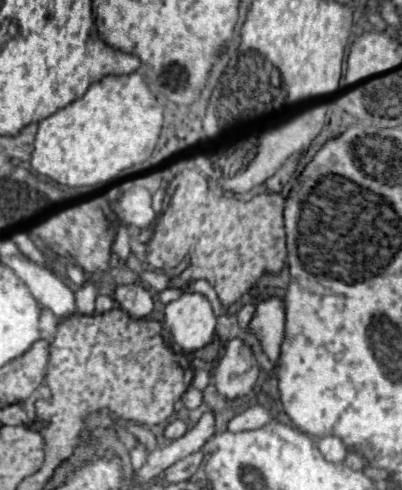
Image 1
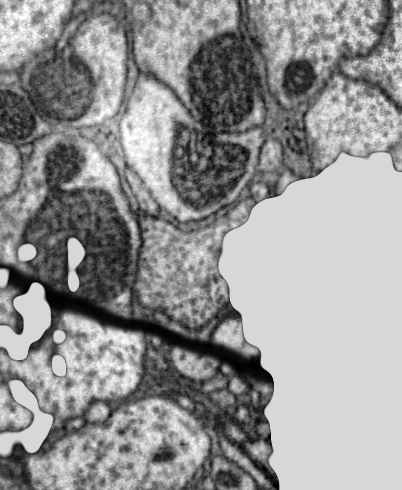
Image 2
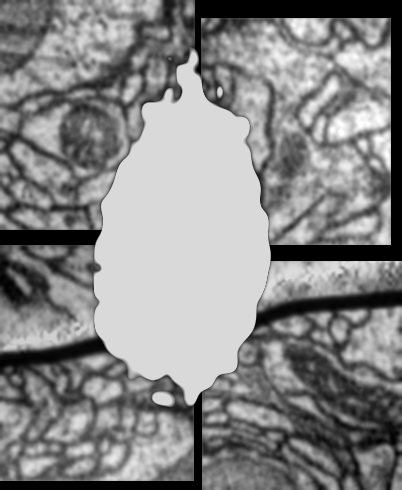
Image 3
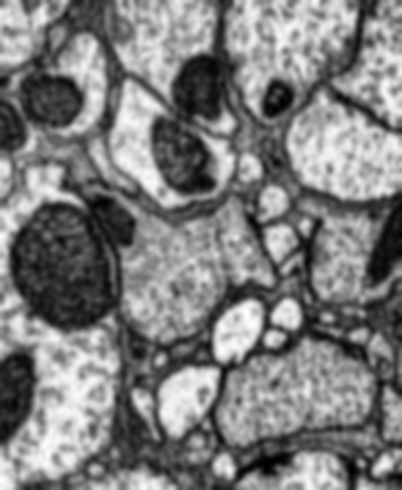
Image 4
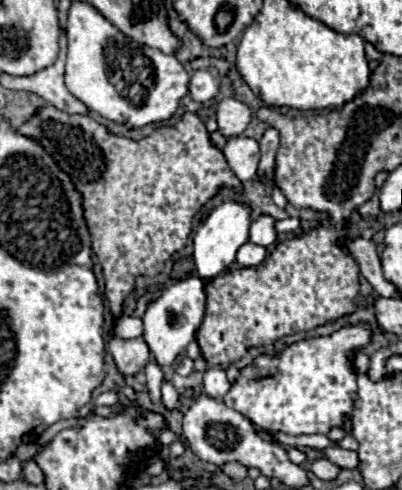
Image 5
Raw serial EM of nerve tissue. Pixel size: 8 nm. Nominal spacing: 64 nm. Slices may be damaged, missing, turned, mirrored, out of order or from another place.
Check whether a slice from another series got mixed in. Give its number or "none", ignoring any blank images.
3

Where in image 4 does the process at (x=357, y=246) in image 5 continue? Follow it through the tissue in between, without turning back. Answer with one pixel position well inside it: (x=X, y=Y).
(x=379, y=351)

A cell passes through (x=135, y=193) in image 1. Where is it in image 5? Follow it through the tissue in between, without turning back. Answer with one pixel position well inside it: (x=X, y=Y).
(x=242, y=154)

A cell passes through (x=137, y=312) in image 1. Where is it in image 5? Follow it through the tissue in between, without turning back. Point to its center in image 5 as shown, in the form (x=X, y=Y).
(x=250, y=254)

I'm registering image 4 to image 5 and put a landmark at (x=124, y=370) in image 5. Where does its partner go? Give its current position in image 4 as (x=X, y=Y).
(x=131, y=439)

